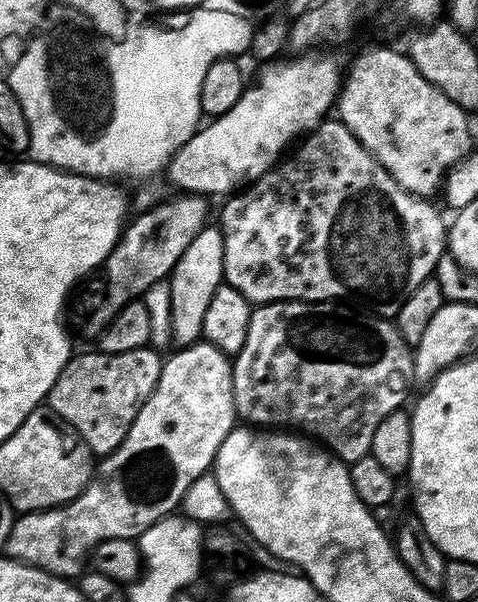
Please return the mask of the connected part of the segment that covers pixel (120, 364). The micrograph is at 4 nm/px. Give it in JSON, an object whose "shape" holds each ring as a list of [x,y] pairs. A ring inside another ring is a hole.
{"shape":[[[152,347],[121,353],[80,353],[69,357],[46,398],[47,408],[54,410],[90,447],[93,455],[113,453],[126,439],[142,403],[150,399],[160,378],[162,357]]]}

